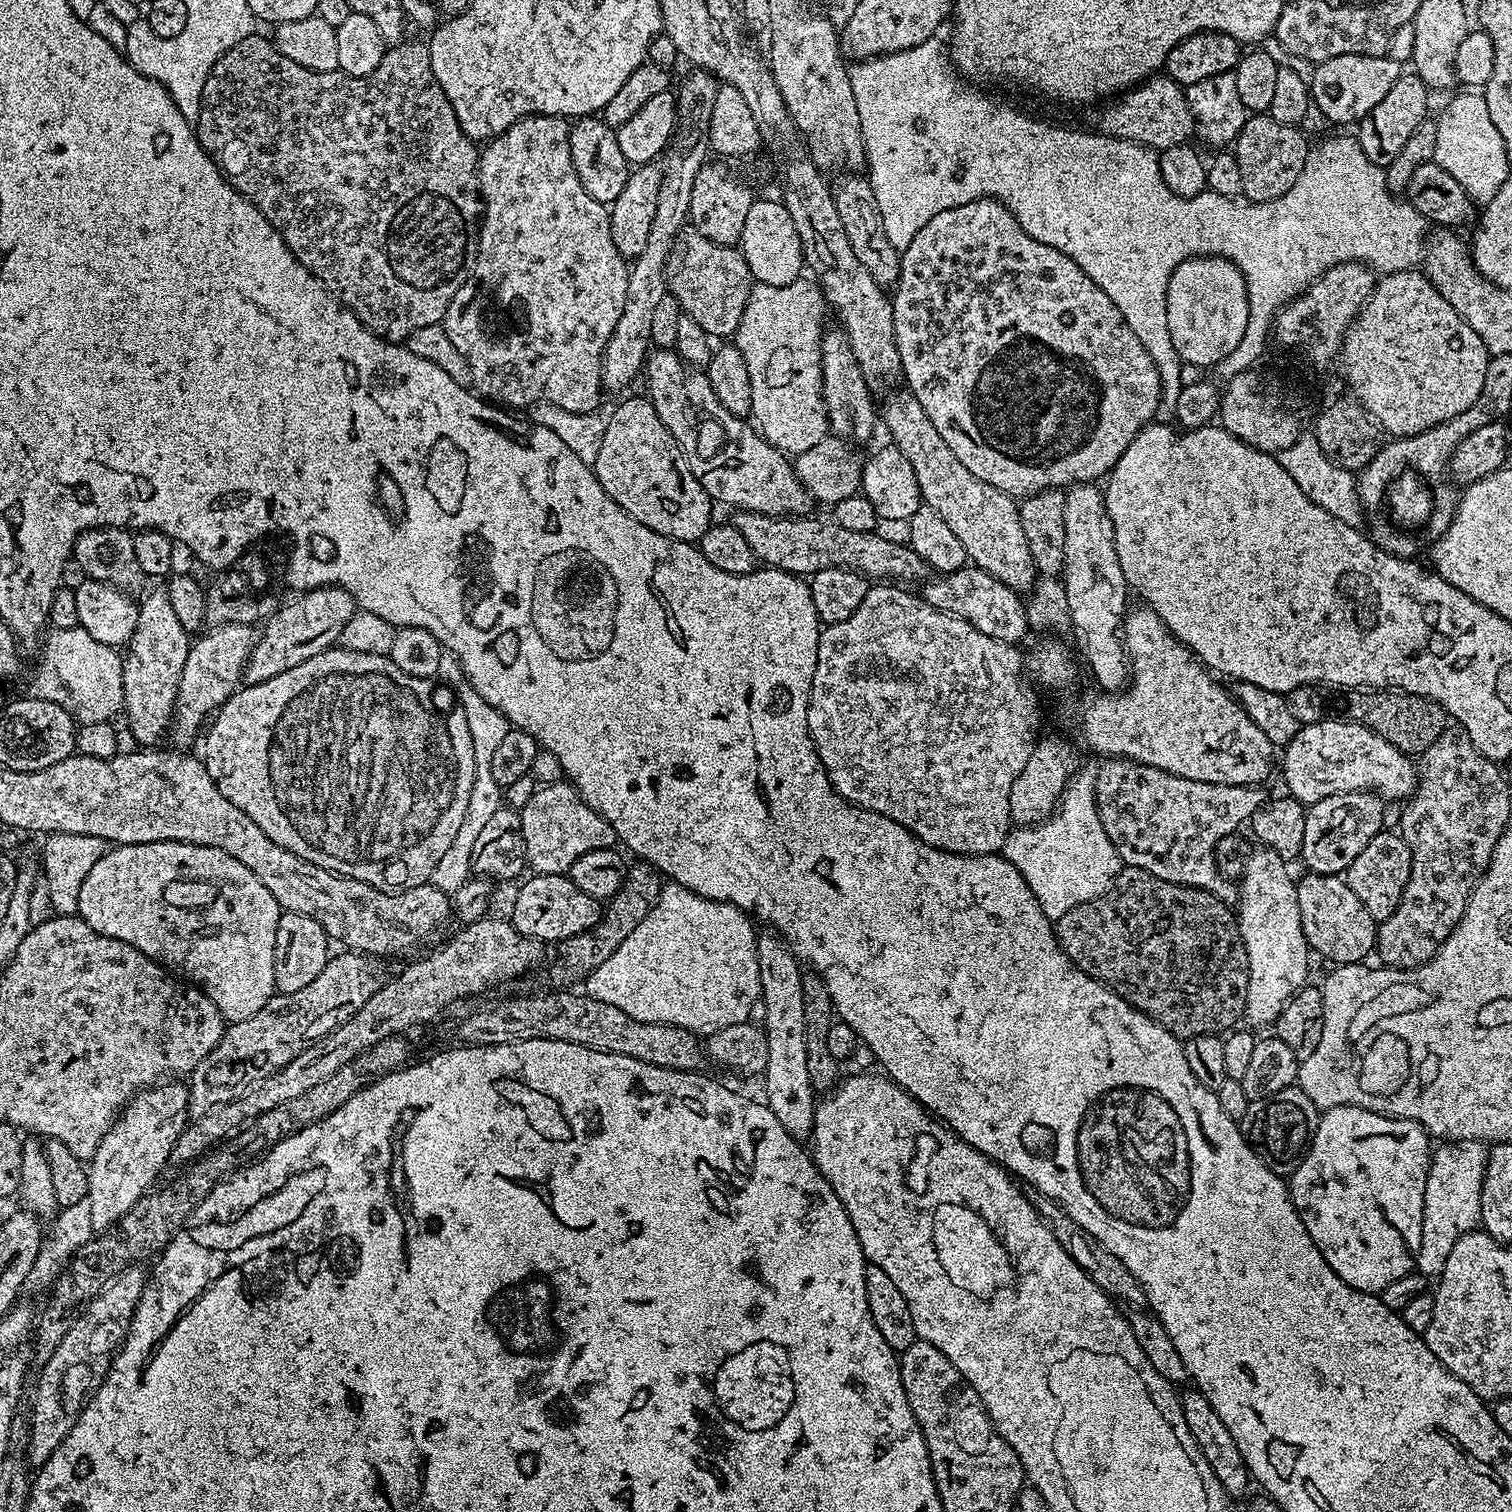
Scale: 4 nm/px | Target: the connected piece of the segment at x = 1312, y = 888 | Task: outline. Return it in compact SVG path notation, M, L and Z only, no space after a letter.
M1308 872L1299 877L1296 893L1298 910L1302 914L1302 930L1308 939L1309 949L1328 960L1333 965L1359 964L1373 955L1376 947L1377 921L1370 918L1370 910L1358 902L1354 890L1350 890L1347 879L1339 875L1327 876Z

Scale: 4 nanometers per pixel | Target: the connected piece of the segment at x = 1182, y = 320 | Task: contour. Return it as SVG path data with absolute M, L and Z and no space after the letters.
M1194 256L1176 267L1166 290L1166 326L1170 326L1174 350L1185 365L1208 368L1222 363L1231 352L1233 355L1246 334L1249 318L1248 291L1238 266L1221 256Z

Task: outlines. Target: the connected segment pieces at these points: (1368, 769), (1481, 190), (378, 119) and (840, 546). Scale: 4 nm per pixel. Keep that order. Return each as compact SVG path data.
M1323 718L1313 724L1303 725L1296 731L1291 742L1283 748L1282 756L1287 795L1305 806L1317 804L1320 800L1343 792L1375 792L1385 802L1404 802L1416 790L1418 768L1413 757L1407 752L1398 751L1394 746L1390 746L1390 742L1386 742L1386 738L1378 738L1374 730L1366 730L1366 726L1356 724L1353 720Z
M1460 90L1456 97L1438 116L1438 146L1435 164L1442 166L1446 174L1451 174L1454 182L1466 190L1473 204L1483 206L1498 194L1498 186L1506 182L1510 175L1510 161L1506 158L1506 146L1498 126L1490 119L1490 110L1486 110L1483 95L1476 90Z
M253 34L242 38L242 42L238 42L234 46L230 46L230 50L226 50L226 54L222 54L222 58L218 58L218 62L210 70L210 74L206 78L206 86L202 94L202 102L200 103L200 119L198 121L198 135L201 146L209 152L214 163L220 167L224 173L225 180L232 187L239 190L252 203L255 208L270 222L270 226L274 226L274 230L278 230L278 234L286 242L286 246L298 258L298 262L302 262L302 266L306 266L306 270L310 270L312 275L317 276L324 284L324 287L340 301L346 308L350 308L357 318L371 330L375 336L389 342L407 341L413 334L414 330L422 330L422 326L430 326L431 324L440 324L443 321L446 310L450 306L450 302L454 298L454 294L460 289L462 283L461 277L452 276L464 264L464 251L467 250L468 244L470 248L470 237L477 231L478 221L482 216L482 197L480 195L480 158L478 155L477 145L470 137L464 134L462 126L458 122L458 118L454 114L454 106L450 106L450 102L446 98L446 94L442 90L442 86L438 86L438 78L434 78L434 70L430 66L430 54L428 53L427 43L409 39L407 42L397 43L395 46L389 47L385 51L382 62L378 62L378 70L371 72L369 76L347 76L345 72L339 70L334 72L319 72L318 70L310 70L306 66L298 66L298 62L294 62L290 58L286 58L286 54L282 54L276 49L275 43L271 39L268 40L259 34Z
M757 512L735 513L734 523L738 534L746 538L750 550L754 550L761 565L792 572L801 578L811 577L813 572L831 568L848 568L861 572L872 582L923 581L929 575L928 563L918 558L916 551L907 543L895 544L876 532L854 534L854 530L842 530L842 526L806 516L767 516Z

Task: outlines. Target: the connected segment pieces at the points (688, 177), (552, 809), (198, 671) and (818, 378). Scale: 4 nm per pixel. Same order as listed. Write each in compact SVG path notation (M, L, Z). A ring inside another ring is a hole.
M692 70L681 82L680 88L678 84L676 123L679 131L668 145L662 160L664 177L658 190L658 211L654 214L654 223L650 225L650 239L642 249L642 254L631 261L626 286L626 306L622 310L622 318L618 318L618 326L614 326L614 334L610 334L610 342L606 342L602 358L602 385L607 391L608 388L612 392L622 391L639 372L641 375L645 367L650 351L648 339L652 336L652 323L656 320L660 303L668 296L668 255L674 246L674 238L689 223L690 190L694 190L694 178L698 178L698 170L710 156L707 130L714 98L719 89L720 84L716 77L703 70Z
M561 782L558 784L546 784L537 787L534 798L530 798L530 802L526 802L526 806L519 809L520 821L522 822L522 838L526 842L526 858L528 859L527 867L533 873L542 876L559 876L567 873L570 866L574 866L574 862L578 862L578 858L582 858L582 854L590 854L590 850L595 848L610 848L617 843L616 835L614 834L614 826L610 826L610 822L606 822L606 818L602 818L586 801L576 793L576 789L572 787L571 783Z
M222 624L208 631L196 638L201 640L191 641L186 654L186 666L182 666L182 682L178 682L176 709L172 711L170 725L170 740L172 736L173 742L177 744L173 745L180 750L191 749L188 747L195 742L196 735L198 740L209 717L241 687L244 667L248 665L252 651L256 649L258 632L253 625Z
M801 278L786 286L756 282L742 322L738 322L734 343L746 358L746 370L750 370L751 419L760 435L785 454L809 450L830 432L820 365L820 339L826 331L824 312L824 292L815 279Z

